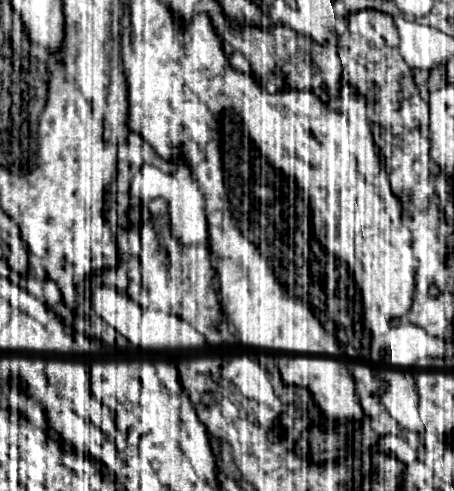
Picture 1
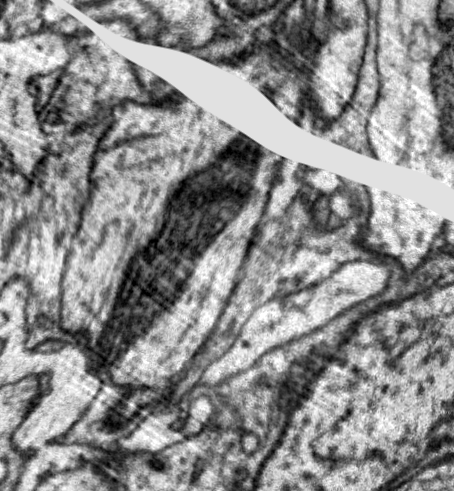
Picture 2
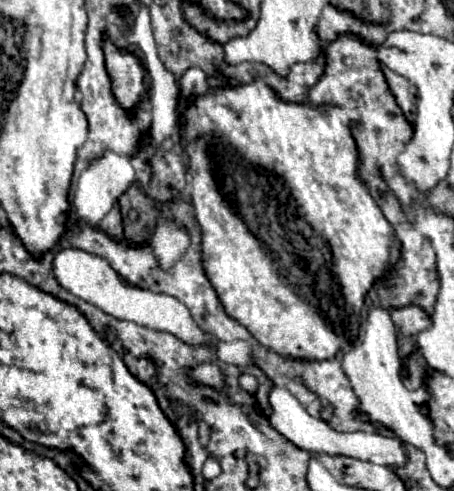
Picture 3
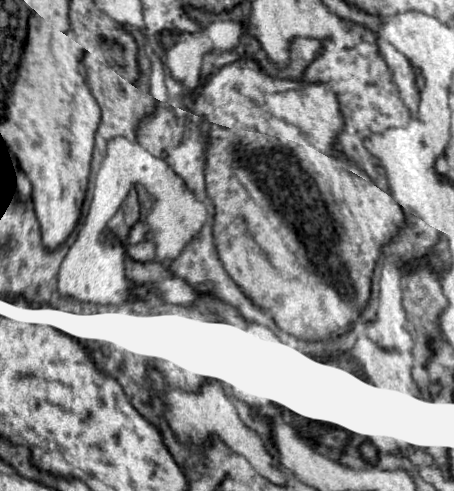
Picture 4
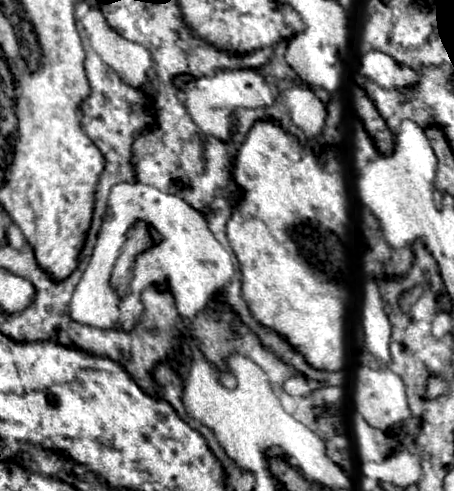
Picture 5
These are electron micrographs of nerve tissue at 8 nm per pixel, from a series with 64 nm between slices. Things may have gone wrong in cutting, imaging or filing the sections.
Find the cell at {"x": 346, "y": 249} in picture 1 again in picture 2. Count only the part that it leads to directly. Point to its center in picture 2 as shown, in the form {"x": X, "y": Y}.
{"x": 172, "y": 228}

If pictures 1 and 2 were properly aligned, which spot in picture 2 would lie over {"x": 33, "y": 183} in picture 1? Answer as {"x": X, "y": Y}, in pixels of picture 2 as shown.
{"x": 436, "y": 170}

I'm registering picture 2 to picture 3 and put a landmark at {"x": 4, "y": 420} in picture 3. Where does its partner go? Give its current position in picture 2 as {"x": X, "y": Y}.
{"x": 445, "y": 441}

